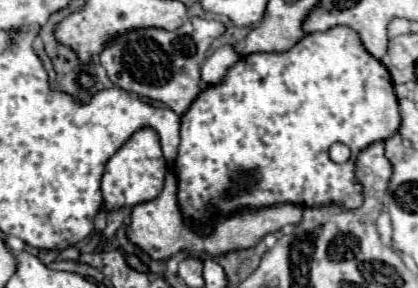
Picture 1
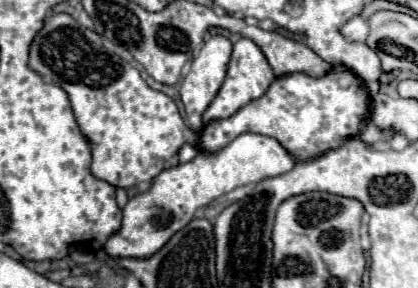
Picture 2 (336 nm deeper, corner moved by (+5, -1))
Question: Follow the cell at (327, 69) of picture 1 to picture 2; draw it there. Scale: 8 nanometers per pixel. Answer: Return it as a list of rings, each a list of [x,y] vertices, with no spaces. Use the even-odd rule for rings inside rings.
[[[333,66],[321,78],[313,78],[305,72],[293,72],[275,78],[259,100],[251,100],[233,116],[205,124],[199,132],[199,150],[219,152],[239,134],[257,132],[279,140],[297,162],[309,162],[329,150],[341,148],[341,144],[357,136],[369,116],[371,98],[365,82],[349,68]]]

